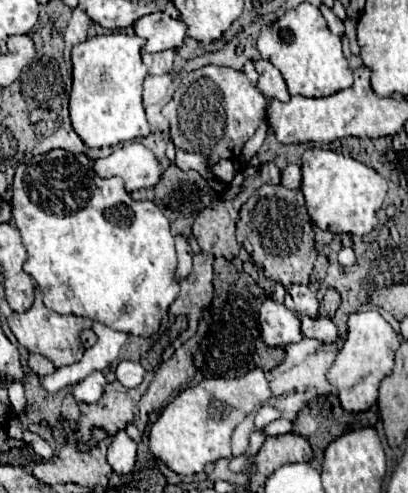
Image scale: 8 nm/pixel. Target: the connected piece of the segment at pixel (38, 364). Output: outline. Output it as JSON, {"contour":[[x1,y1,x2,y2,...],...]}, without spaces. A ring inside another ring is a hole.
{"contour":[[31,354,31,356,29,356,29,366,31,366,39,376,53,374,56,371,54,365,51,364,46,357,41,356,41,354]]}

